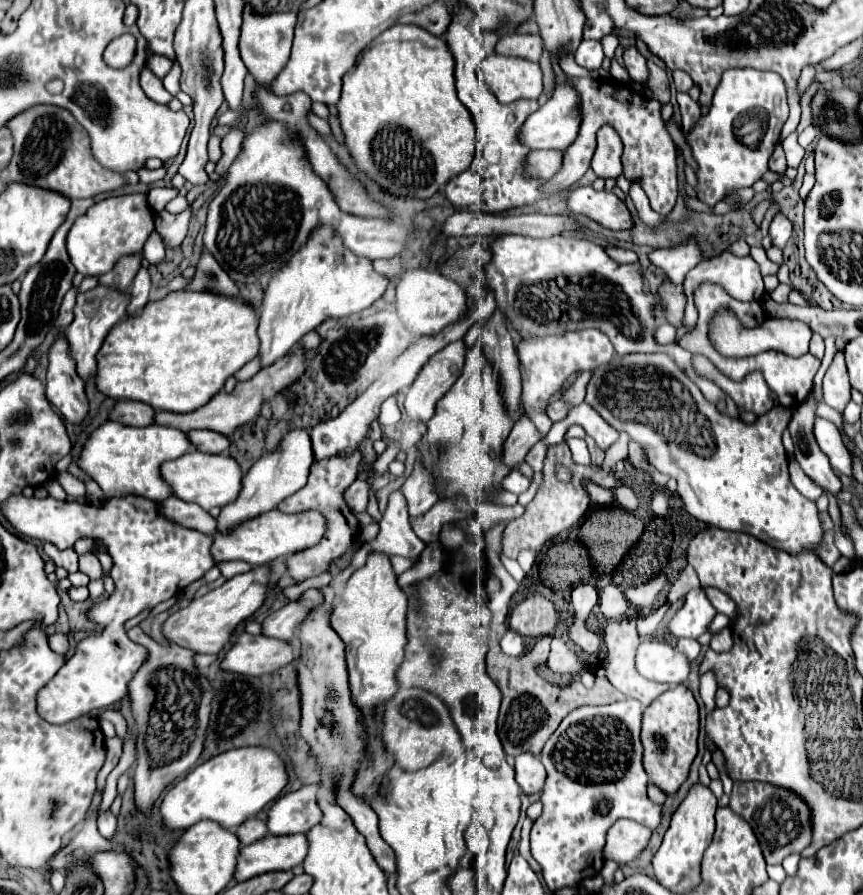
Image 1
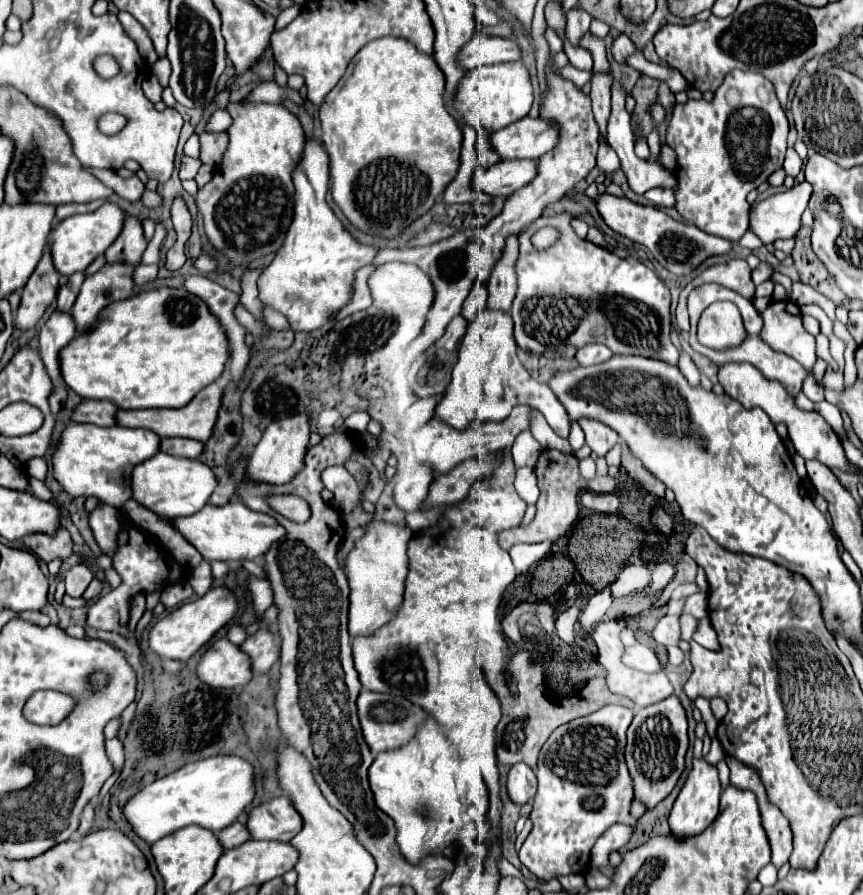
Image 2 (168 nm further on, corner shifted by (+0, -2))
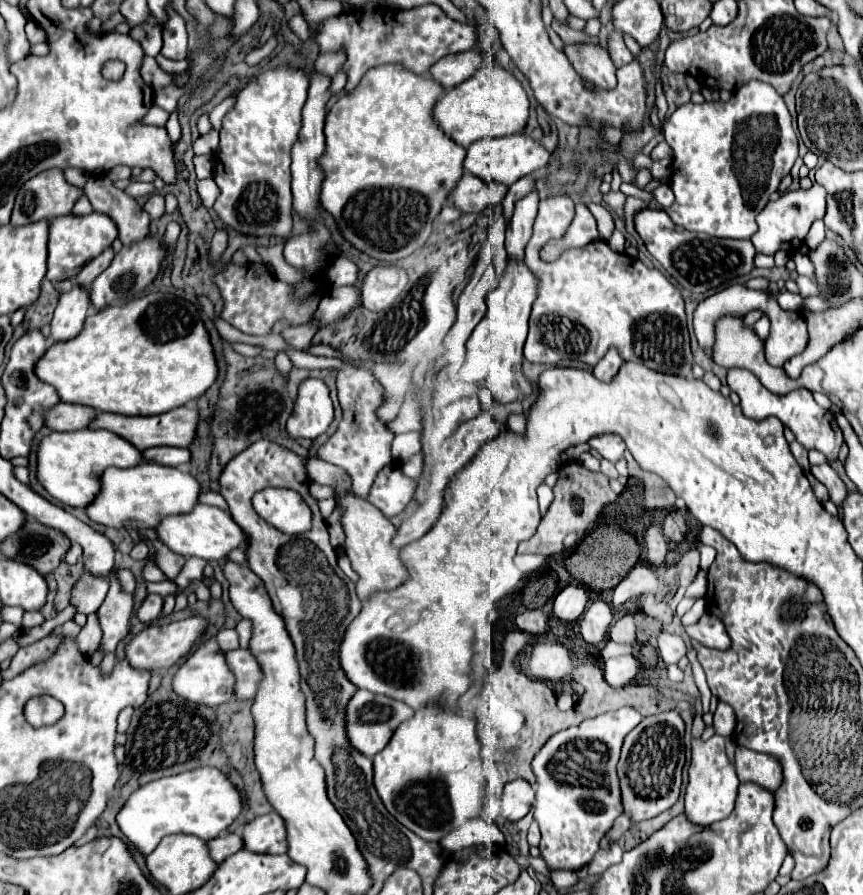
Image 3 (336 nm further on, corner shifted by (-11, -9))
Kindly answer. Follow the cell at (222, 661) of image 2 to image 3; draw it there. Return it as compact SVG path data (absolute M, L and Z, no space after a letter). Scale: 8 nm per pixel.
M214 638L202 640L182 662L182 666L176 670L172 678L172 690L192 702L202 706L220 706L224 702L230 702L234 698L234 676L230 676L230 670L226 668L224 650L218 646Z

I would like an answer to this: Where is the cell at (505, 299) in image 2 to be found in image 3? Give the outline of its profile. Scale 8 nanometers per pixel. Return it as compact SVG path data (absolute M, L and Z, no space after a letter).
M532 190L530 194L526 194L524 198L520 198L514 204L514 214L510 218L510 222L506 224L506 252L512 258L522 258L524 256L524 248L530 240L530 232L532 232L532 224L536 218L536 210L538 210L538 190Z

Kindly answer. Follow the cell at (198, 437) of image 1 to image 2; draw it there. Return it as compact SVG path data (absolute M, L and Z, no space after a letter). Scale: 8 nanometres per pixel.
M183 437L163 439L161 441L161 451L169 453L169 455L177 455L177 457L197 459L205 451L205 443L203 441L195 441L195 439L183 439Z

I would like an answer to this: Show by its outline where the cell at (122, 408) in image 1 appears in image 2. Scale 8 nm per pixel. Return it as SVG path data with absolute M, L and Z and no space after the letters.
M83 401L73 415L77 423L95 423L101 427L109 427L117 423L119 407L111 401Z

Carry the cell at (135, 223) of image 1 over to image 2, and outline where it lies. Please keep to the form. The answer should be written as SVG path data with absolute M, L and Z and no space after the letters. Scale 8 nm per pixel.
M105 201L93 213L71 215L65 221L61 221L51 231L51 255L53 255L53 261L55 261L55 269L59 269L61 275L73 275L77 271L85 271L121 235L123 225L125 225L123 215L125 215L125 211L117 203Z

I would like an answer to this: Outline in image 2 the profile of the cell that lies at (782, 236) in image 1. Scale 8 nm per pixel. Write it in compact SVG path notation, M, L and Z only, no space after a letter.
M803 181L755 205L751 211L751 229L757 233L763 245L769 245L775 239L795 237L812 193L813 187Z

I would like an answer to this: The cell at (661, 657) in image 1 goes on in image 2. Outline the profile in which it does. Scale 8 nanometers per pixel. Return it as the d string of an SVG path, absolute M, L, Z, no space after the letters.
M627 629L621 633L621 641L625 645L623 663L629 665L631 669L645 671L645 673L665 671L665 667L661 665L659 657L655 655L655 651L649 649L647 645L641 645L634 637L633 632L634 631Z

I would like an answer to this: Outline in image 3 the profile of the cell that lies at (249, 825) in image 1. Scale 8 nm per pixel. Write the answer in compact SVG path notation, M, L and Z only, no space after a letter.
M228 832L228 834L222 834L222 836L214 838L214 840L208 840L206 846L208 846L208 850L210 850L212 860L214 860L216 864L220 864L224 858L228 858L228 856L234 854L234 852L238 852L244 844L242 844L242 838L240 838L238 834Z

